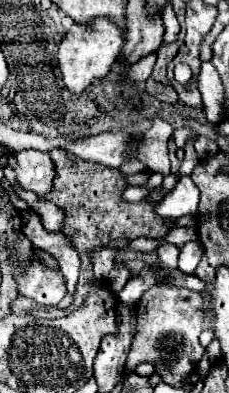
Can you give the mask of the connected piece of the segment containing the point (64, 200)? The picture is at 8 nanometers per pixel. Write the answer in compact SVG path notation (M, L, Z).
M53 149L51 159L55 163L57 175L53 179L51 193L47 193L47 197L39 197L39 201L51 201L59 209L63 209L65 221L61 225L61 233L65 233L69 237L71 245L79 251L81 269L79 269L79 281L77 281L77 291L75 291L72 305L67 309L54 310L53 313L39 309L35 315L43 317L43 319L47 315L49 315L49 319L68 315L83 304L83 297L87 297L87 293L91 291L89 281L93 279L93 265L89 261L89 251L105 247L111 239L123 239L123 237L125 239L137 239L137 237L163 239L175 223L175 219L165 219L165 217L157 215L155 213L157 203L149 201L147 197L141 199L139 203L125 201L121 197L121 193L127 187L127 181L125 181L127 175L121 169L111 169L111 167L105 167L99 163L83 161L65 149Z

